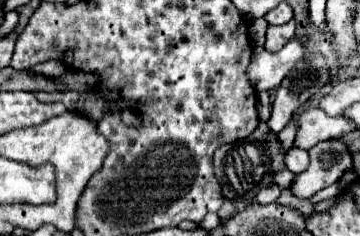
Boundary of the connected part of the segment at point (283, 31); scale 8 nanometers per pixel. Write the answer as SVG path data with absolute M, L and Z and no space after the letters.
M295 20L283 24L283 26L269 26L267 30L267 42L265 42L265 50L267 52L279 52L285 42L289 42L289 38L295 34Z

